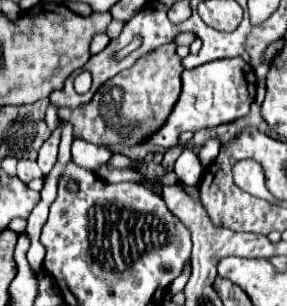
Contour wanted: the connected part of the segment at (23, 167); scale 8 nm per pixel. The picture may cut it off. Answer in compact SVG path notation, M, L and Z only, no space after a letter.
M19 160L17 162L17 178L25 184L29 184L31 180L39 179L43 176L37 162L35 160Z

